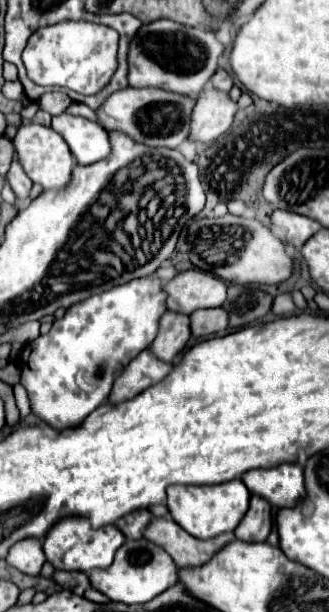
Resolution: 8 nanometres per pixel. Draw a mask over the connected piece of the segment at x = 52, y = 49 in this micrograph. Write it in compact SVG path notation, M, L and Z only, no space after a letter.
M65 20L37 30L23 52L27 76L39 86L63 86L93 95L109 84L117 69L119 34L103 24Z

